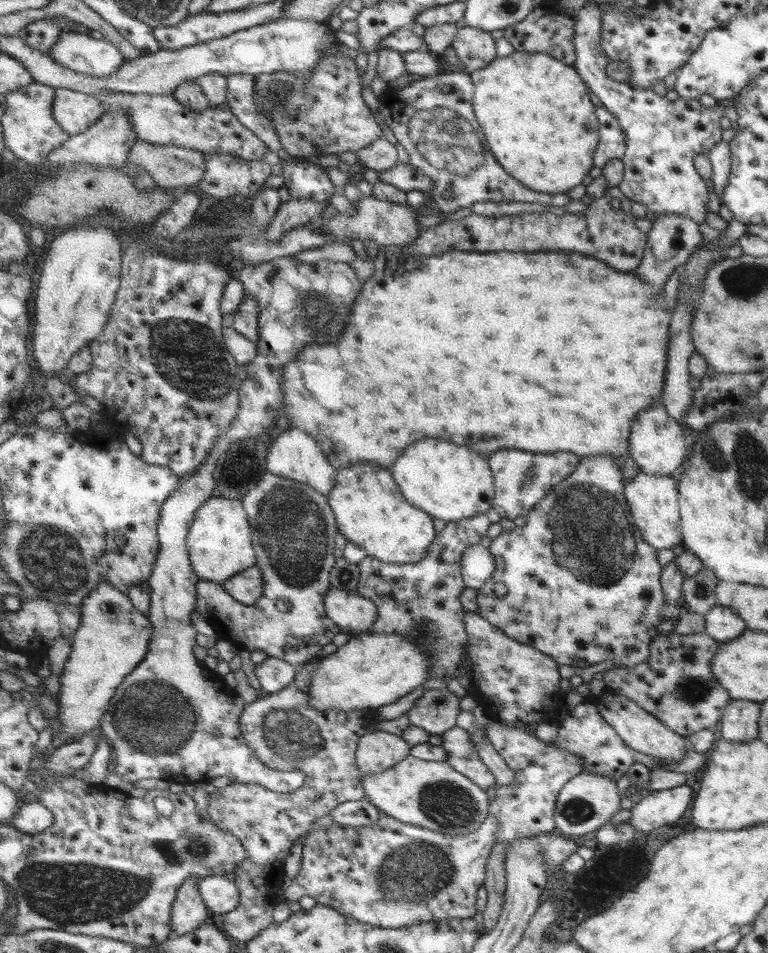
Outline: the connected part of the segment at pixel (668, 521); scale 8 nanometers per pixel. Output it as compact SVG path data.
M642 470L631 480L625 480L626 499L630 504L635 523L643 538L657 550L671 548L678 551L683 547L678 481L676 476L653 476Z

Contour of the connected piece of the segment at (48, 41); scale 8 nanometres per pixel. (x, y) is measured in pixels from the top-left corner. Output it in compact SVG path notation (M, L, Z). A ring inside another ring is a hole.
M45 18L24 26L18 37L31 48L49 54L61 38L61 27L53 18Z

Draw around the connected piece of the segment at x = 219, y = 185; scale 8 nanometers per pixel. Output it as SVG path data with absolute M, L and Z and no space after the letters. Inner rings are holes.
M204 153L207 172L197 185L211 198L229 198L237 194L251 199L272 175L271 165L261 160L245 160L232 154Z

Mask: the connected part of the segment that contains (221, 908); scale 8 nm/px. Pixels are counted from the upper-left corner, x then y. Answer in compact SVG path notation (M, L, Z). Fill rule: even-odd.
M209 876L201 879L199 894L213 913L227 914L239 907L239 888L226 876Z

